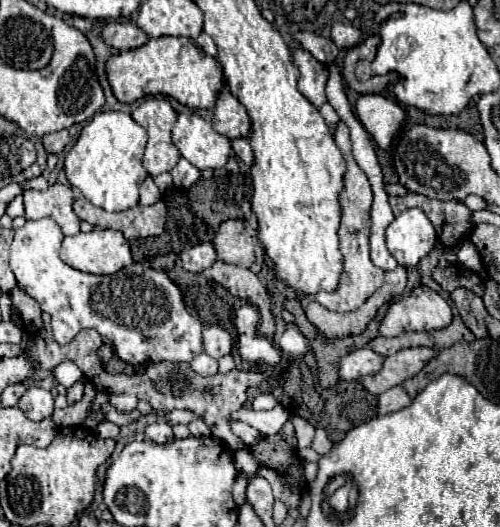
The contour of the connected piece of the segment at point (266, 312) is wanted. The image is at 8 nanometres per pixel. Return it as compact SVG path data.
M218 259L210 269L204 271L204 277L220 283L232 295L242 297L250 305L254 305L260 311L258 335L262 335L262 337L274 335L274 317L270 313L270 299L268 299L266 287L260 283L260 279L250 269L238 267L238 265L228 265Z

